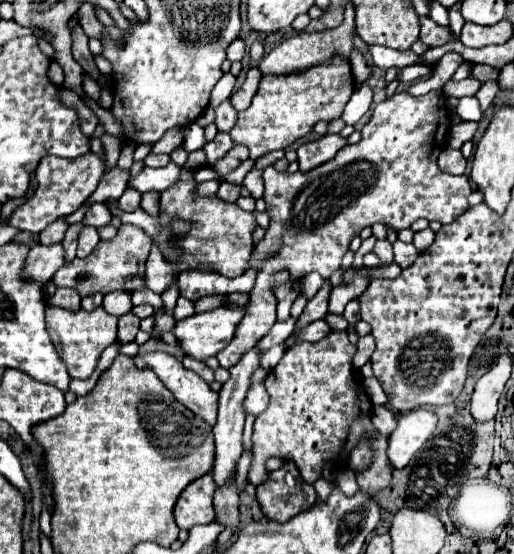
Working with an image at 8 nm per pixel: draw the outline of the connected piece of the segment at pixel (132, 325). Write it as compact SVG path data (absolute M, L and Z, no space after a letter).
M133 313L119 317L119 341L121 343L135 341L137 333L139 333L139 319Z

